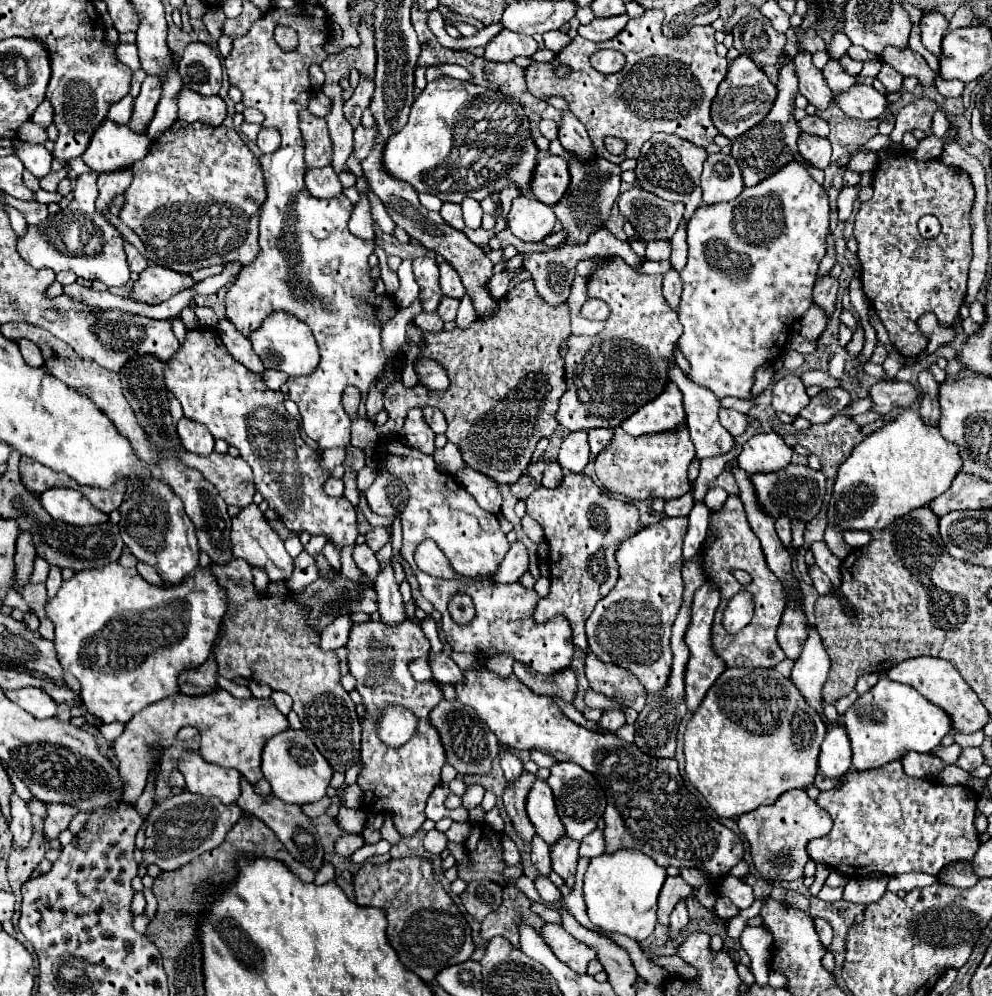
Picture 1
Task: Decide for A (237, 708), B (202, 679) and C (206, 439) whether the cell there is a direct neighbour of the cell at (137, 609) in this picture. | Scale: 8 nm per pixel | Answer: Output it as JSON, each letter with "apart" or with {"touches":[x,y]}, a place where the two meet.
{"A":{"touches":[151,704]},"B":{"touches":[189,668]},"C":"apart"}

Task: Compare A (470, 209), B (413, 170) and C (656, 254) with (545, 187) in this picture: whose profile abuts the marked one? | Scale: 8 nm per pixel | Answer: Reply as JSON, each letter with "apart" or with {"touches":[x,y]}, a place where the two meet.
{"A":"apart","B":{"touches":[532,173]},"C":"apart"}

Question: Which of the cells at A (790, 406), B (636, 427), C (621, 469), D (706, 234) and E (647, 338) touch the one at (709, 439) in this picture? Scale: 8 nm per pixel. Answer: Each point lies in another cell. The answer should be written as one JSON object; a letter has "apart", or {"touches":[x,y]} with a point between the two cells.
{"A":"apart","B":{"touches":[681,398]},"C":{"touches":[691,440]},"D":{"touches":[703,387]},"E":{"touches":[667,369]}}

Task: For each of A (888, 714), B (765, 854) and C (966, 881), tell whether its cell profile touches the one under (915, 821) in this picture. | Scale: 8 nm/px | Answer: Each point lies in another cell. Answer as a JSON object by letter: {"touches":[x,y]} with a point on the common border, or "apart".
{"A":{"touches":[875,768]},"B":{"touches":[819,836]},"C":{"touches":[954,861]}}

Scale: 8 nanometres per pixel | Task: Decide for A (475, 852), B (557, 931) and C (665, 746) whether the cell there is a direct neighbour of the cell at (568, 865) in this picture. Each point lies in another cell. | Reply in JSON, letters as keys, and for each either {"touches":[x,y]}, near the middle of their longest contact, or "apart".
{"A":"apart","B":"apart","C":"apart"}

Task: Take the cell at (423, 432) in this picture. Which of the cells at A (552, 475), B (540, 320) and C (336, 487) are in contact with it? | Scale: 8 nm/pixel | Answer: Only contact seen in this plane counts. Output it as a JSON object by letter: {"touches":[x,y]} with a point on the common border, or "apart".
{"A":"apart","B":{"touches":[406,415]},"C":"apart"}

